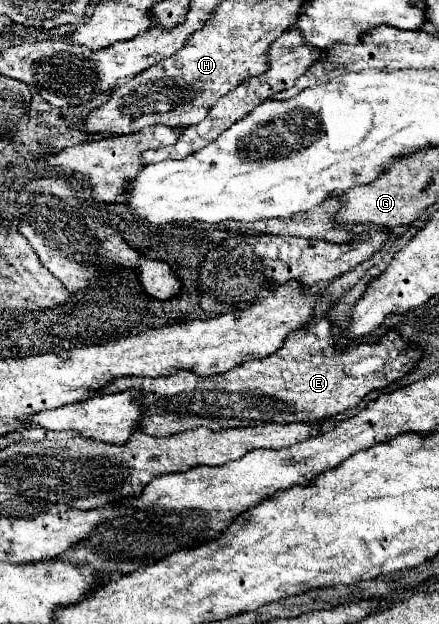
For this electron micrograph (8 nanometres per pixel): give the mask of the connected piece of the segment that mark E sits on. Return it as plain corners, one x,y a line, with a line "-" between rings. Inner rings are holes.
327,318
317,320
317,324
309,324
299,332
291,332
287,336
283,348
267,358
245,362
225,374
201,378
193,372
179,372
165,378
119,378
107,388
99,392
119,392
127,388
139,388
145,392
143,398
143,418
141,430
149,436
173,436
175,432
185,432
191,428
205,426
213,432
223,428
239,428
239,426
255,426
267,422
319,422
325,418
333,418
347,408
355,408
365,394
371,390
383,390
393,382
405,378
423,358
423,350
419,344
405,342
399,332
389,330
375,344
355,344
349,348
339,348
331,336
331,322

